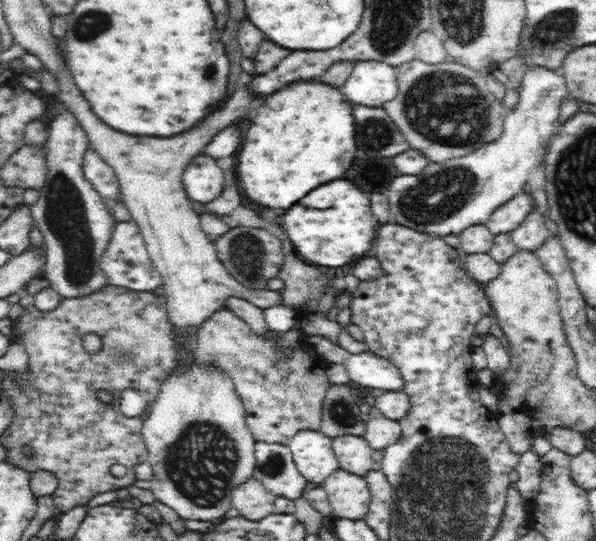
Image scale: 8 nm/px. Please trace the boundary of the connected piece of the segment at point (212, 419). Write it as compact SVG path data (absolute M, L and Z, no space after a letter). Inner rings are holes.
M195 354L193 358L193 362L189 362L189 367L177 367L175 371L169 375L169 377L163 379L163 385L161 385L161 391L156 395L155 402L149 407L147 418L144 420L144 423L142 424L141 429L141 435L144 439L145 445L146 445L146 461L151 465L153 468L153 477L152 477L152 492L155 496L156 501L160 501L161 503L169 506L171 509L174 509L177 512L177 515L179 517L182 517L183 520L185 519L195 519L195 521L218 521L221 519L227 511L232 507L231 501L229 501L229 497L231 497L231 493L239 487L239 485L242 485L245 483L245 481L248 481L249 479L253 478L253 470L256 469L256 455L254 452L254 443L255 438L253 437L253 434L249 431L249 428L246 425L246 410L243 406L243 403L241 402L241 399L239 399L239 396L237 395L237 392L235 392L234 384L230 382L230 379L226 378L226 375L221 375L217 370L214 370L214 367L199 367L198 362L195 359Z

